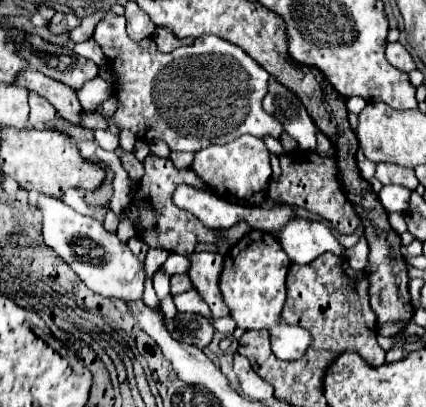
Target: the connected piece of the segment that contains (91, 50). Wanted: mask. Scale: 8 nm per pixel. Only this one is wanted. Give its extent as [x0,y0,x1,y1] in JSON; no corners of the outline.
[72,39,104,65]

